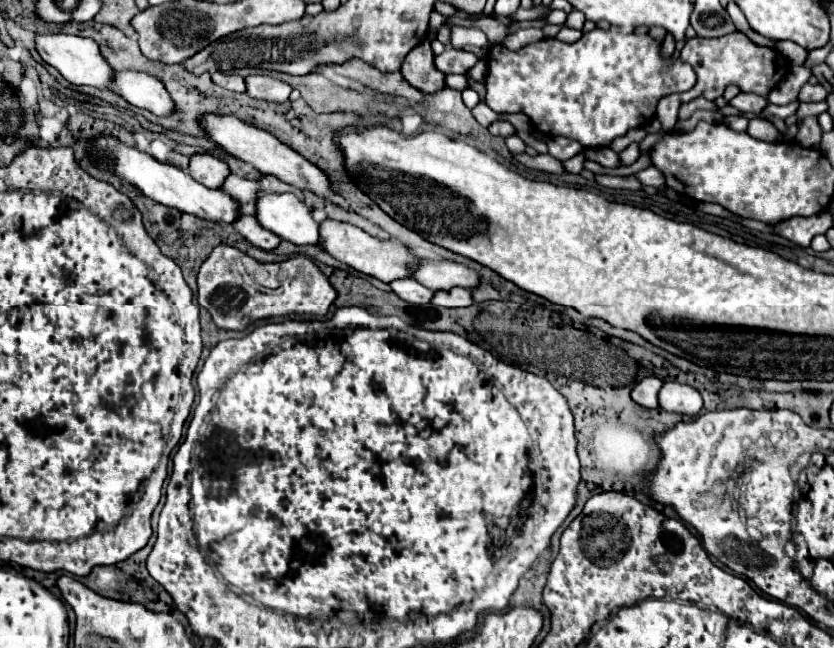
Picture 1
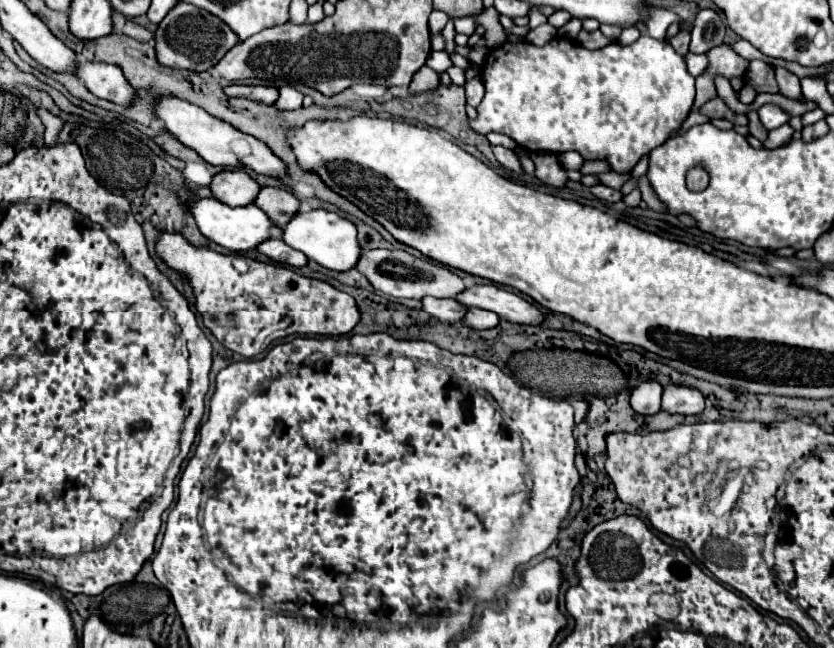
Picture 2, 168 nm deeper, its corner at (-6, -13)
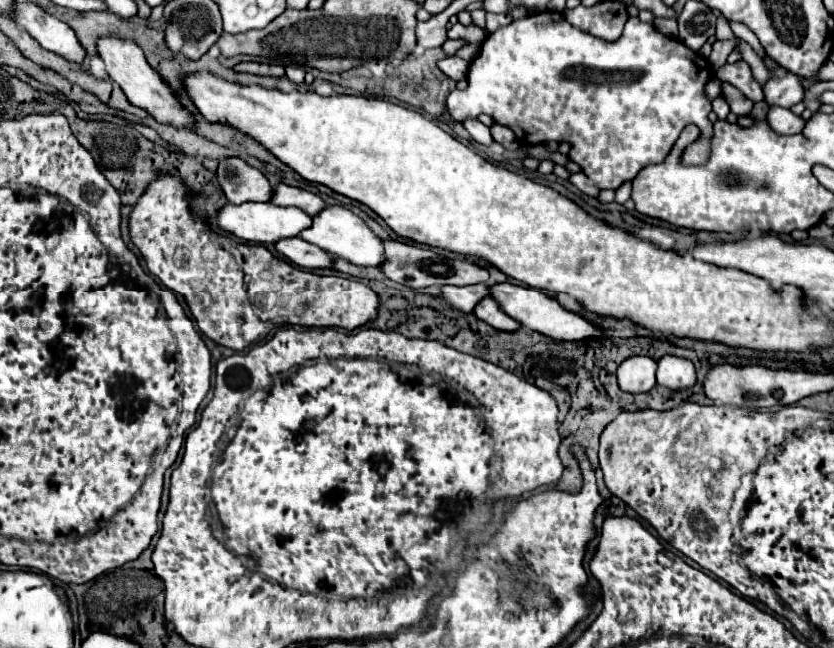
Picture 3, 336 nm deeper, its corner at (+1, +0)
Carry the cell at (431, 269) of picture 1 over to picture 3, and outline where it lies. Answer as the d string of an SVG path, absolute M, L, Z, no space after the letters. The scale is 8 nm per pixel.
M501 283L501 285L491 287L491 297L497 299L501 309L509 317L519 321L525 329L539 331L539 333L543 333L543 335L547 335L551 339L557 339L557 341L585 341L585 339L599 339L603 335L603 329L599 325L587 321L579 313L563 309L557 299L545 295L539 289L519 287L519 285L511 285L511 283Z

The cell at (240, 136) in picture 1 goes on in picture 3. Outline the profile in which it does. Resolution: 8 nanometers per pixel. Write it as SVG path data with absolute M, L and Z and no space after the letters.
M99 37L97 39L97 53L103 59L109 77L123 89L129 103L133 103L135 107L145 109L159 123L169 123L169 125L175 125L175 127L191 129L193 115L187 109L181 107L177 97L171 93L169 85L159 77L159 73L155 73L155 69L149 67L141 47L135 41L119 39L119 37Z

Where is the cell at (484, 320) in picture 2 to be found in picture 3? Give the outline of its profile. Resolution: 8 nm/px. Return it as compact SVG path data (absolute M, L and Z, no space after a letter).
M485 297L477 307L475 307L475 311L473 311L481 321L485 321L485 323L489 323L493 329L497 329L497 331L509 331L509 333L513 333L513 331L519 331L521 329L521 323L517 323L517 321L513 321L499 305L497 305L497 301L493 301L493 297Z

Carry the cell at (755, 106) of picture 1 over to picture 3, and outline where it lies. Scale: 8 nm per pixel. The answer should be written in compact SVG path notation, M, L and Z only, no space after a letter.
M787 73L785 77L769 77L765 83L765 101L769 105L779 105L779 107L791 107L805 97L805 87L803 87L803 77L795 73Z

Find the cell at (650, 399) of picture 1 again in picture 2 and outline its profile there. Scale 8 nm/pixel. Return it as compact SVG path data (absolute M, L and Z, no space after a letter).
M644 382L644 384L636 386L632 390L632 396L630 396L632 408L642 416L650 416L650 414L660 412L662 390L664 388L658 382Z

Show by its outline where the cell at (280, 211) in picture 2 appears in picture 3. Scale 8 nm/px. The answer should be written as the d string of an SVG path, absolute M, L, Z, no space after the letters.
M285 183L275 185L275 195L271 199L273 205L291 205L291 207L299 207L303 209L307 215L315 217L321 209L325 209L325 203L321 201L321 197L305 191L305 189L297 189L297 187L289 187Z

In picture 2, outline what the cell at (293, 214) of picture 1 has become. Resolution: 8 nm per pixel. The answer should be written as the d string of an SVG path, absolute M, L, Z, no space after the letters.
M310 210L292 216L292 220L282 230L282 240L290 248L304 252L308 260L314 260L324 268L340 272L354 268L362 252L356 240L356 226L350 220L338 216L336 212L326 212L326 210Z

